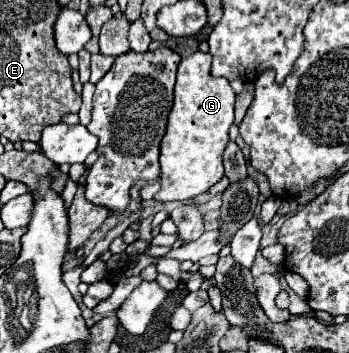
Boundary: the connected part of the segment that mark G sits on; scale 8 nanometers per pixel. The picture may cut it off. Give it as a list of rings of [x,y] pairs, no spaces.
[[[195,52],[179,64],[173,108],[169,112],[165,136],[159,144],[161,190],[153,196],[159,202],[195,198],[225,176],[221,156],[229,142],[229,126],[233,124],[235,92],[229,86],[229,80],[213,78],[209,70],[211,56],[203,52]]]

